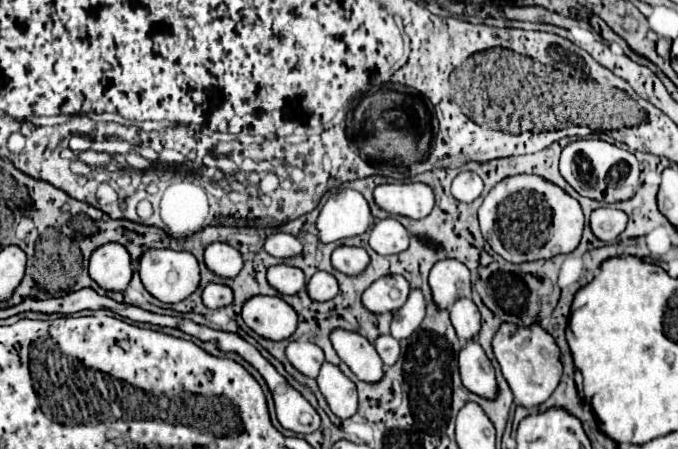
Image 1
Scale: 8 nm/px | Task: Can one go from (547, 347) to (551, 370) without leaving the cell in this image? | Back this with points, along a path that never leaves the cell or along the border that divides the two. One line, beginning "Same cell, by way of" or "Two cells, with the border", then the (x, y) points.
Same cell, by way of (547, 359)

